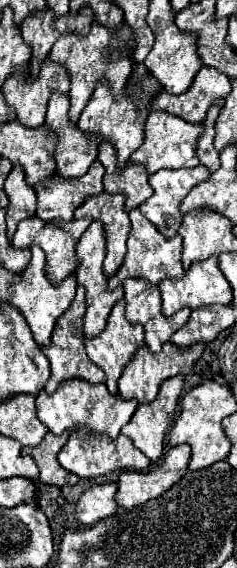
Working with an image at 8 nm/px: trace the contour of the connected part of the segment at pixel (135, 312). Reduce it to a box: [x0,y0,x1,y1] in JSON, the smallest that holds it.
[124,279,190,353]

